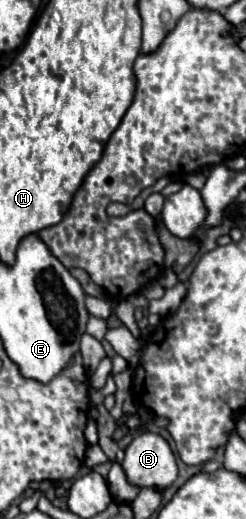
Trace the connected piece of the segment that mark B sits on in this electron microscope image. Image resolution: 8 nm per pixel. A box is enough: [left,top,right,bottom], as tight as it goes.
[122,432,178,492]

